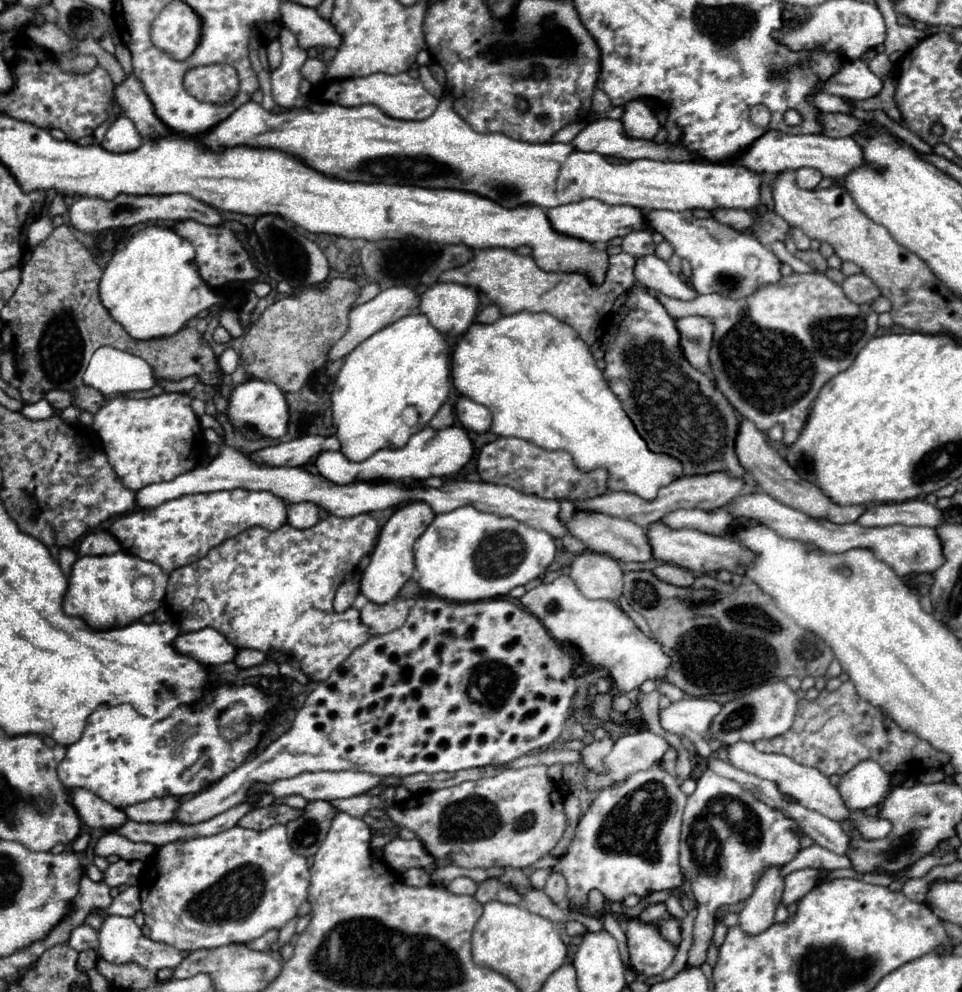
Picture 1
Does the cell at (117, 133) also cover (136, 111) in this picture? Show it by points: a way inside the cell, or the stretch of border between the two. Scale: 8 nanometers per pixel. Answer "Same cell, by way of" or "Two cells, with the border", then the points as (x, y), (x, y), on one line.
Two cells, with the border (121, 115), (130, 118), (136, 125), (138, 132), (145, 139)

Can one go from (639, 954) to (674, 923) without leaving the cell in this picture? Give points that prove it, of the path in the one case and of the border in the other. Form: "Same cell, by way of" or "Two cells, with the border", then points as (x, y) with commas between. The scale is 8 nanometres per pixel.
Two cells, with the border (671, 915), (669, 918), (656, 920), (653, 925), (658, 928), (658, 932), (660, 932), (660, 936), (664, 937), (664, 940), (677, 947)

